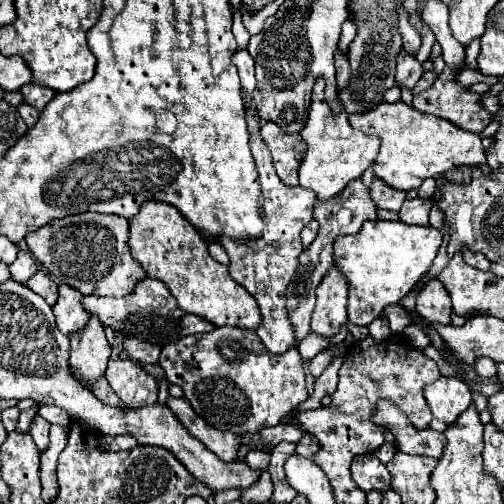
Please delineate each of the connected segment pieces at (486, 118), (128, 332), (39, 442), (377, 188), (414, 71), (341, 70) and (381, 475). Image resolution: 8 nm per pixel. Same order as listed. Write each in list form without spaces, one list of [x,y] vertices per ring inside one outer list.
[[[444,69],[426,93],[414,97],[414,107],[420,113],[432,113],[452,121],[470,133],[480,133],[490,123],[490,113],[482,109],[480,95],[470,93],[466,87],[458,85],[454,77],[456,73]]]
[[[146,277],[144,281],[138,281],[134,291],[122,297],[100,297],[100,295],[84,295],[82,297],[82,307],[90,313],[96,315],[102,325],[112,327],[114,331],[120,331],[126,337],[136,337],[136,339],[144,339],[148,343],[154,345],[168,345],[170,341],[178,341],[186,335],[194,335],[194,333],[206,333],[210,329],[214,329],[208,321],[202,321],[190,313],[182,313],[182,309],[178,309],[174,297],[170,297],[170,291],[166,289],[166,285],[162,285],[162,281]]]
[[[36,415],[32,421],[32,427],[30,427],[30,435],[40,451],[48,449],[48,431],[50,431],[50,423],[46,419],[42,419],[40,415]]]
[[[374,179],[372,187],[370,187],[370,197],[372,201],[380,207],[380,209],[392,209],[392,211],[400,211],[406,193],[398,191],[398,189],[386,189],[386,185],[382,185],[382,181]]]
[[[398,53],[396,57],[396,85],[412,89],[422,77],[422,65],[416,57],[406,57],[406,53]]]
[[[336,51],[336,81],[338,81],[338,89],[346,89],[350,83],[352,71],[350,71],[350,63],[346,57],[340,57],[340,51]]]
[[[358,455],[352,461],[352,477],[364,491],[390,489],[390,473],[376,455]]]

